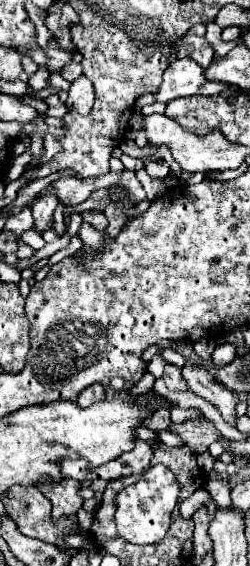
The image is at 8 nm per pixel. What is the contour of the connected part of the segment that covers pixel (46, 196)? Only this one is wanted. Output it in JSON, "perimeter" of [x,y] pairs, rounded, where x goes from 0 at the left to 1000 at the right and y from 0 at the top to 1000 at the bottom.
{"perimeter":[[[200,323],[184,334],[168,334],[168,341],[136,352],[128,362],[128,380],[136,380],[136,401],[152,412],[200,405],[208,394],[208,376],[232,362],[232,348],[216,337],[216,323]]]}

